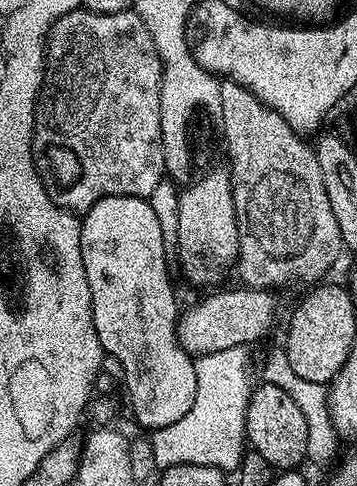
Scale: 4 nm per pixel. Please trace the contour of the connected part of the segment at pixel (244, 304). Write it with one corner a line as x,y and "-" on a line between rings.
238,285
232,291
214,290
200,303
184,310
175,326
179,343
192,357
221,353
221,349
247,347
263,338
275,323
275,299
270,290

